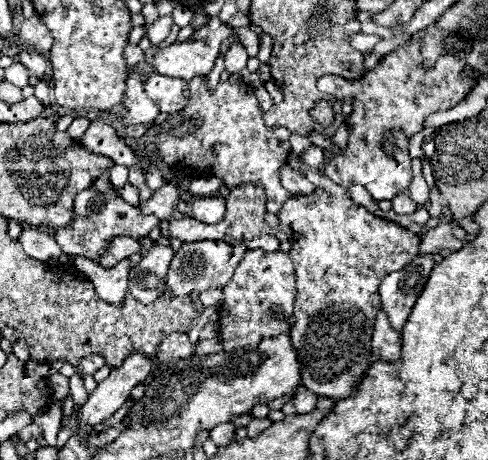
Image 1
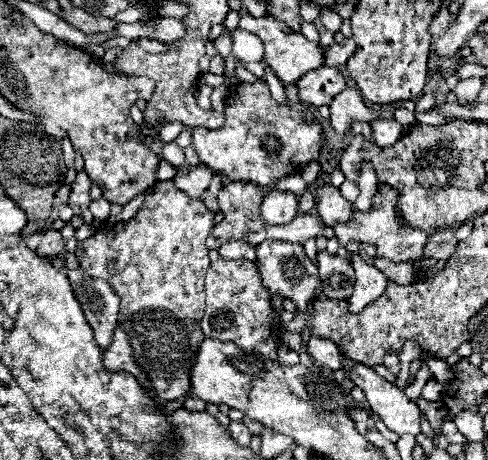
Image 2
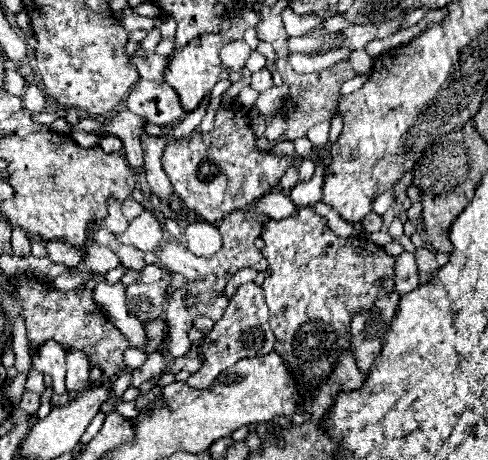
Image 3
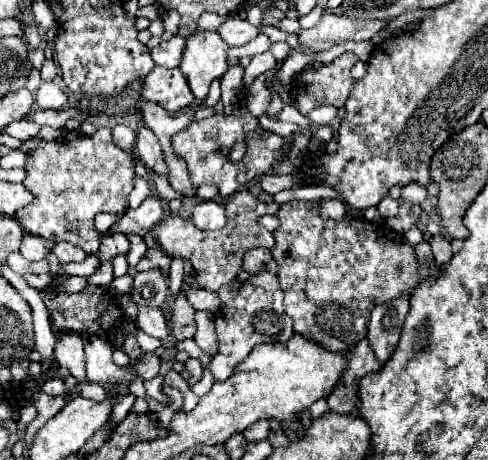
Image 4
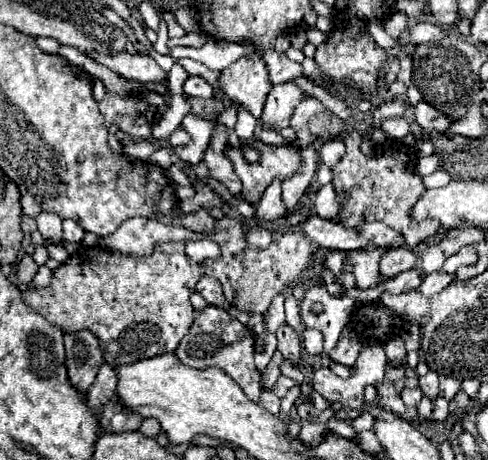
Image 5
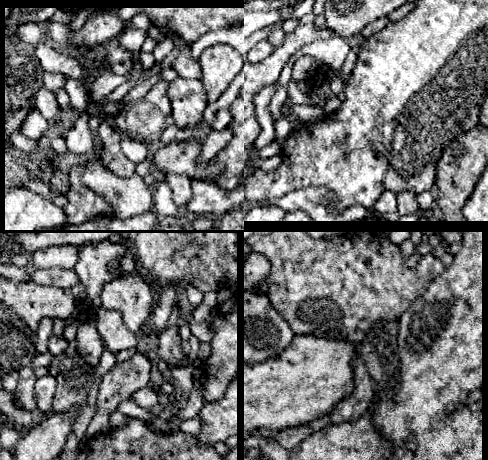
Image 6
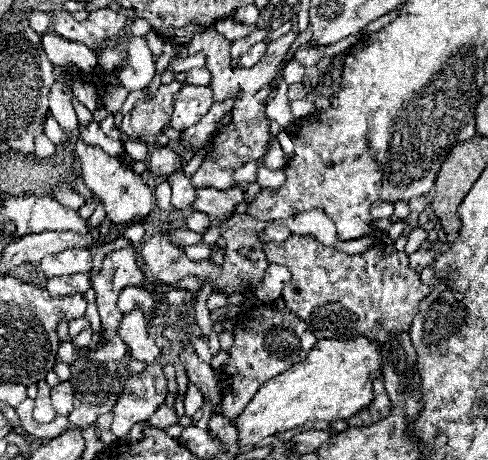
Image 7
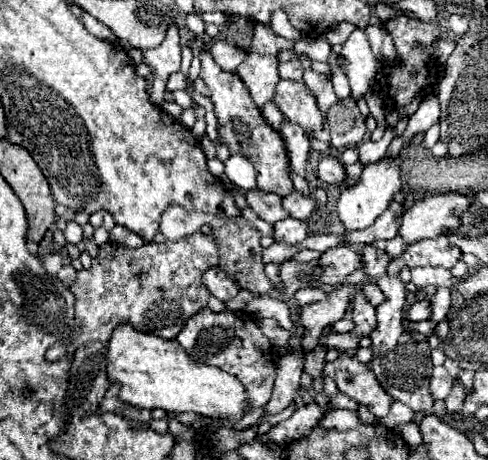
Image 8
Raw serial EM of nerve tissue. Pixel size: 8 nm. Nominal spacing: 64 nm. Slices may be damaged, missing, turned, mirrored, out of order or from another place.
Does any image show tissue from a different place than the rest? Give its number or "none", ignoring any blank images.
none

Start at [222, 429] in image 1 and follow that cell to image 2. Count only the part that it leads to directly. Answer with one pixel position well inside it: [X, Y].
[271, 445]

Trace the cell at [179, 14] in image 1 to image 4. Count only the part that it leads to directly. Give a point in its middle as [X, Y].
[172, 19]

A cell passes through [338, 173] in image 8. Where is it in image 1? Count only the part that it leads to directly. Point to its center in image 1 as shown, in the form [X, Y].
[221, 130]

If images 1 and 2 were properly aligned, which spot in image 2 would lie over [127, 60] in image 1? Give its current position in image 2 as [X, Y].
[357, 50]

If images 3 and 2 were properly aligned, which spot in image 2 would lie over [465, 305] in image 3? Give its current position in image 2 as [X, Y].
[9, 286]

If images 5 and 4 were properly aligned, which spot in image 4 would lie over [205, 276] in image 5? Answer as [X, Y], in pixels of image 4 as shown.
[263, 250]

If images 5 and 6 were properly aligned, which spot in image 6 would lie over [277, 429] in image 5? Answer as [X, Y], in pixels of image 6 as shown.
[192, 417]

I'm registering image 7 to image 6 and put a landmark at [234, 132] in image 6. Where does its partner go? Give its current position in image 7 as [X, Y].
[233, 133]

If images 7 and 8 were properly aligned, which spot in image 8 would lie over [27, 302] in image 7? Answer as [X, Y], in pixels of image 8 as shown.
[473, 291]

